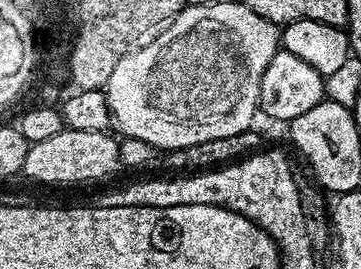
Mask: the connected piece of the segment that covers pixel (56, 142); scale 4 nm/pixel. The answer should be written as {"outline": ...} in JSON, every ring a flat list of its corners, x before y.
{"outline":[[64,128,49,140,40,140,31,145,22,174,34,182,47,182,50,186,58,186,61,182,90,182,93,178,106,178,114,169,119,169,118,143,119,139,105,130]]}

